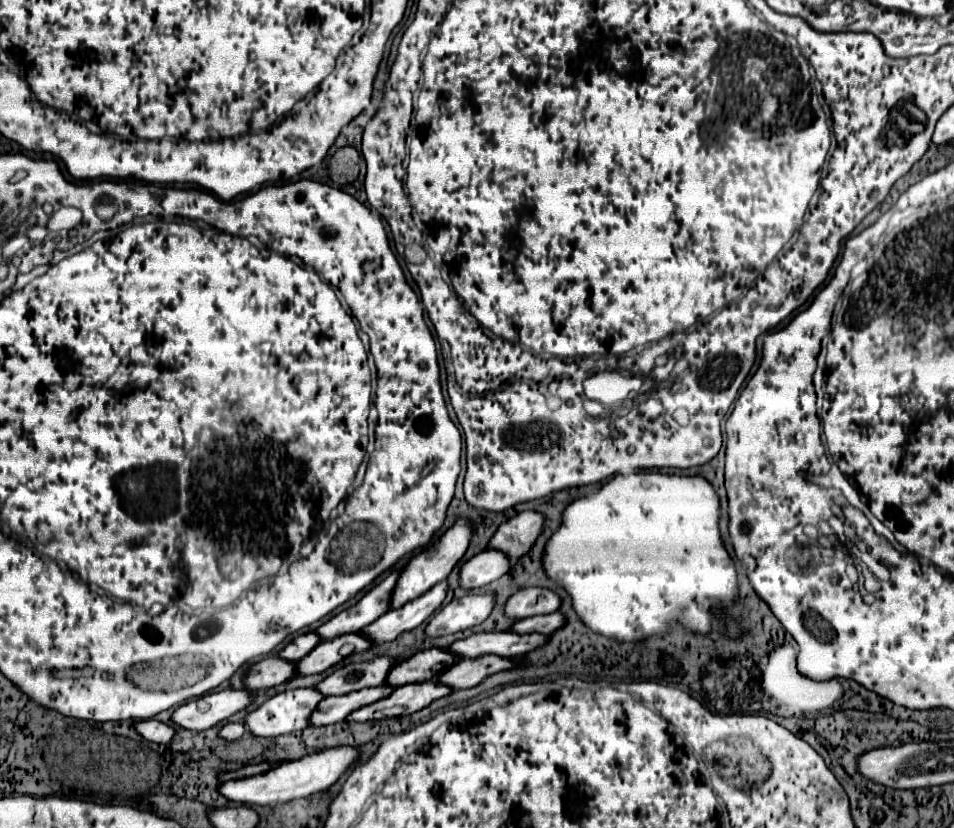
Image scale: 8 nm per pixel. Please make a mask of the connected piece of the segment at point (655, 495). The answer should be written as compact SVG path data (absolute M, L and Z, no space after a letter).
M635 472L635 474L615 476L597 492L577 498L575 502L571 502L565 508L563 524L553 532L551 540L547 542L545 558L543 558L545 572L549 574L549 578L553 578L559 586L563 586L571 594L573 608L579 614L579 618L593 632L603 634L607 638L615 638L617 642L637 642L637 640L649 638L653 634L667 634L669 626L671 626L669 622L673 622L673 620L685 622L683 626L687 626L695 632L709 632L711 630L711 614L707 612L707 608L709 606L725 608L727 604L731 604L735 600L735 590L737 590L737 570L735 570L735 564L733 564L727 548L723 546L721 534L719 534L719 498L715 494L715 488L699 476L687 478L687 476L667 476L667 474L653 474L653 472L651 474L649 472Z

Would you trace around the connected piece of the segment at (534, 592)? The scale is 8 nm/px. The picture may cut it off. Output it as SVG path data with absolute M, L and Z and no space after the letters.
M525 588L507 600L505 614L511 618L529 618L537 614L557 612L561 598L547 588Z

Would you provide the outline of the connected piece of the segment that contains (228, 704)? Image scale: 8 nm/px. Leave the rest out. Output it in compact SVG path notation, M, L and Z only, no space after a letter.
M227 688L221 692L211 692L181 704L173 714L173 724L187 730L209 730L229 716L245 710L255 702L255 694L249 688Z

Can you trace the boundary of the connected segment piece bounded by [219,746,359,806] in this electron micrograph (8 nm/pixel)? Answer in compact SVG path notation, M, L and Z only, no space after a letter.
M339 746L339 748L323 750L319 754L305 756L301 760L285 762L281 766L275 766L273 772L265 772L265 774L259 774L259 776L247 776L247 778L239 778L239 780L227 780L225 784L221 784L219 792L227 800L235 800L235 802L243 802L243 804L265 806L265 804L289 802L289 800L295 800L295 798L305 798L305 796L311 796L315 792L327 790L349 768L349 764L355 762L357 758L359 758L357 748Z

